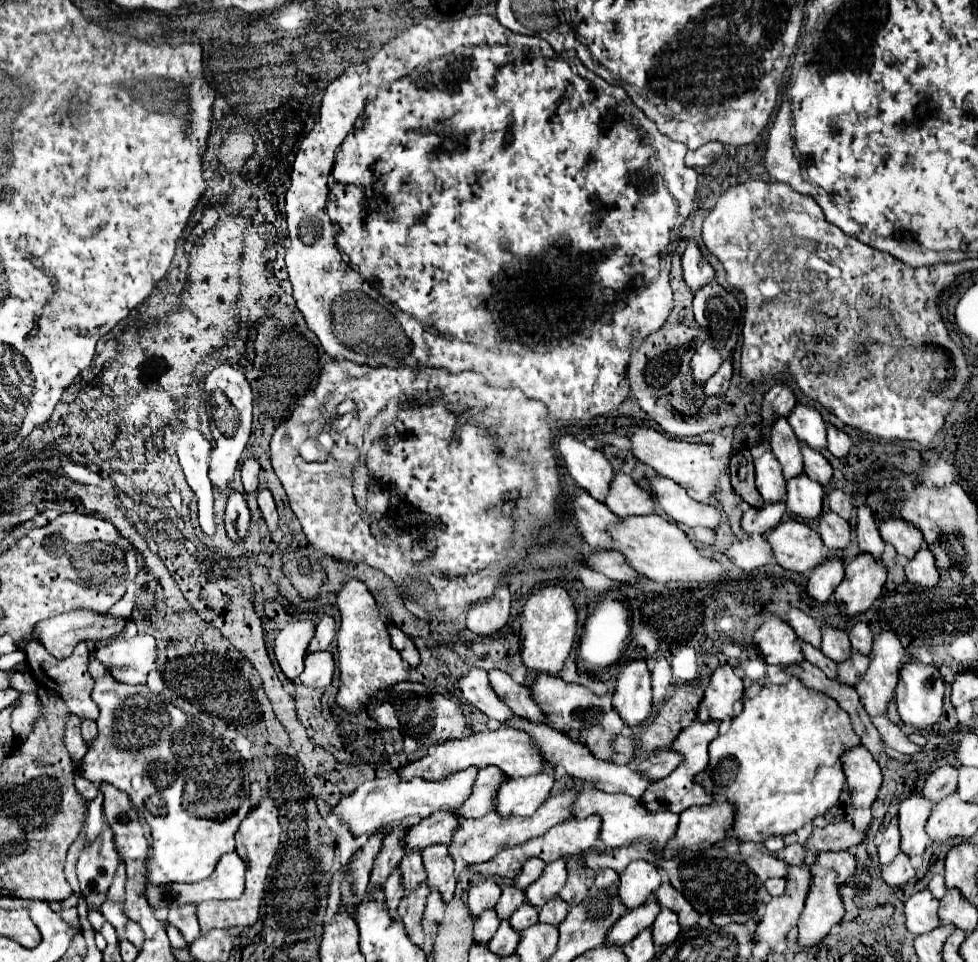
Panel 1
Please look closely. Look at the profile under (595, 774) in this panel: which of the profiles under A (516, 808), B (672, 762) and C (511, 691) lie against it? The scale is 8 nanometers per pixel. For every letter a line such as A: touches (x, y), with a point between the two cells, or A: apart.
A: touches (553, 762)
B: touches (643, 773)
C: touches (529, 718)

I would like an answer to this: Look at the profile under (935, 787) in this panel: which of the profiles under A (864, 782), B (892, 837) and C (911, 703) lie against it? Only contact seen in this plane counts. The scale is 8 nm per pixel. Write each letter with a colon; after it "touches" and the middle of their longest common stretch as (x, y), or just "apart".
A: apart
B: apart
C: apart

